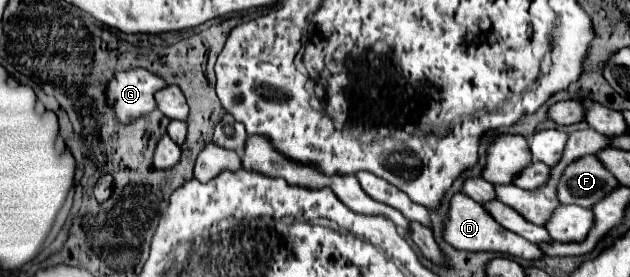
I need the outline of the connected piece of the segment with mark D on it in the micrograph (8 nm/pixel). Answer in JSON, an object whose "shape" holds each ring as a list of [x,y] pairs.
{"shape":[[[454,194],[454,198],[450,200],[450,218],[444,224],[444,240],[458,250],[470,250],[470,252],[502,252],[524,260],[538,260],[544,256],[544,252],[540,252],[540,246],[496,224],[496,220],[492,220],[492,216],[484,212],[484,206],[474,202],[466,194]]]}

